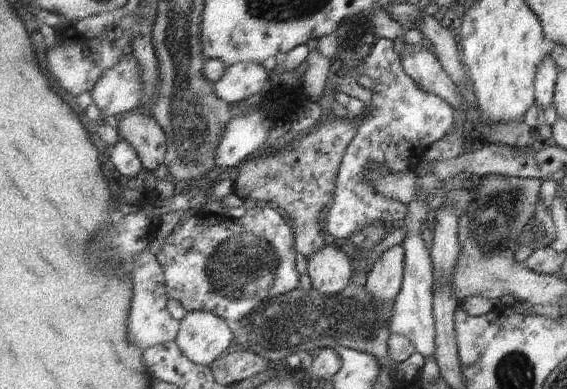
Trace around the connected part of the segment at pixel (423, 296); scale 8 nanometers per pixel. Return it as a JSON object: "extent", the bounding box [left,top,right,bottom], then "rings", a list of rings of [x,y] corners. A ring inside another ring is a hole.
{"extent":[390,198,435,358],"rings":[[[425,198],[412,199],[407,205],[407,217],[399,223],[405,231],[402,246],[405,248],[405,277],[400,294],[395,298],[393,317],[390,323],[392,333],[407,336],[413,344],[413,349],[422,358],[430,358],[435,352],[434,314],[431,312],[434,265],[431,263],[431,252],[424,246],[420,237],[420,228],[424,221],[429,221],[430,208]]]}

